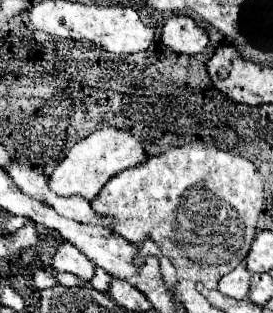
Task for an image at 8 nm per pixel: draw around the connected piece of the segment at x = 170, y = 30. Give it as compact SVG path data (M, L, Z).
M171 17L163 25L161 43L167 49L175 51L175 53L197 55L207 47L209 37L201 27L195 25L193 19L189 19L189 17Z

